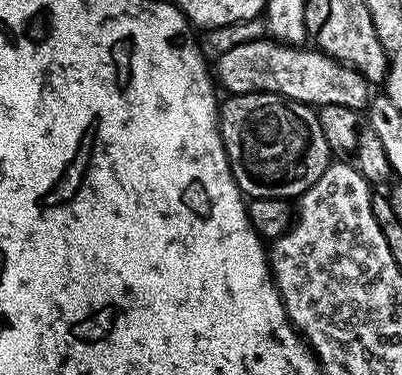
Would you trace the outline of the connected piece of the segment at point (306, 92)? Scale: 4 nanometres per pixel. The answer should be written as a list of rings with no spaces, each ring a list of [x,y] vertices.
[[[264,36],[222,51],[216,57],[219,59],[213,62],[213,74],[218,85],[227,89],[228,95],[249,92],[280,94],[315,108],[345,104],[345,108],[363,110],[370,103],[373,86],[363,79],[361,72],[338,62],[318,48],[303,49],[307,48],[299,44],[277,42],[270,36]]]

